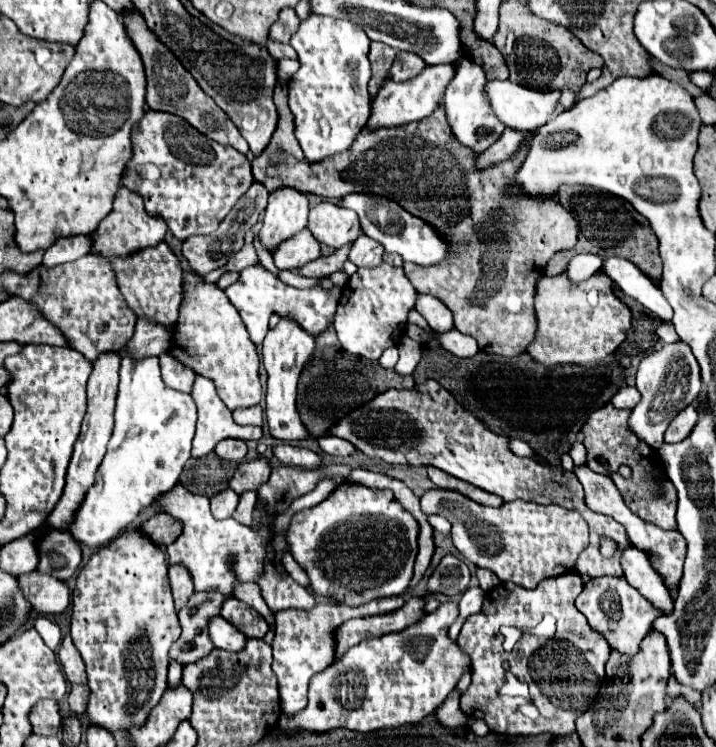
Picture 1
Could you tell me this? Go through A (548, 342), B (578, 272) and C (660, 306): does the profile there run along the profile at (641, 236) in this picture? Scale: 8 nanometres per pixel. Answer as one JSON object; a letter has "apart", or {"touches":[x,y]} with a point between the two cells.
{"A":{"touches":[553,275]},"B":{"touches":[581,253]},"C":{"touches":[634,265]}}

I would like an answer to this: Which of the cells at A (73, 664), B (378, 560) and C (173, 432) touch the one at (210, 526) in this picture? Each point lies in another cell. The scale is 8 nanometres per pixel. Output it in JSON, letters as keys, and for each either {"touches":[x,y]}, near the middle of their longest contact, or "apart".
{"A":"apart","B":{"touches":[313,505]},"C":{"touches":[164,492]}}

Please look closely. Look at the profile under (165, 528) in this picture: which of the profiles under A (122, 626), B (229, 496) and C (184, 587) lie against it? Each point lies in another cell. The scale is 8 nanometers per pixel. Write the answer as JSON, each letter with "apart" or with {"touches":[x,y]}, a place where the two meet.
{"A":{"touches":[149,539]},"B":"apart","C":"apart"}

